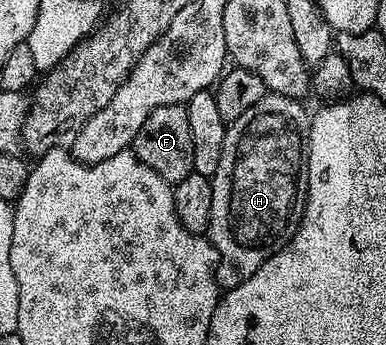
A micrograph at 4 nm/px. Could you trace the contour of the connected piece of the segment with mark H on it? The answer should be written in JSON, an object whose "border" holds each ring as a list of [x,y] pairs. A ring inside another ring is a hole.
{"border":[[[267,93],[244,113],[244,117],[236,117],[236,121],[227,126],[224,153],[220,153],[220,165],[210,180],[212,217],[208,238],[218,251],[216,278],[219,288],[229,289],[248,281],[248,277],[252,277],[279,247],[285,247],[296,233],[299,218],[306,208],[306,193],[300,189],[300,180],[306,173],[306,139],[310,136],[311,121],[302,106],[297,99]]]}

